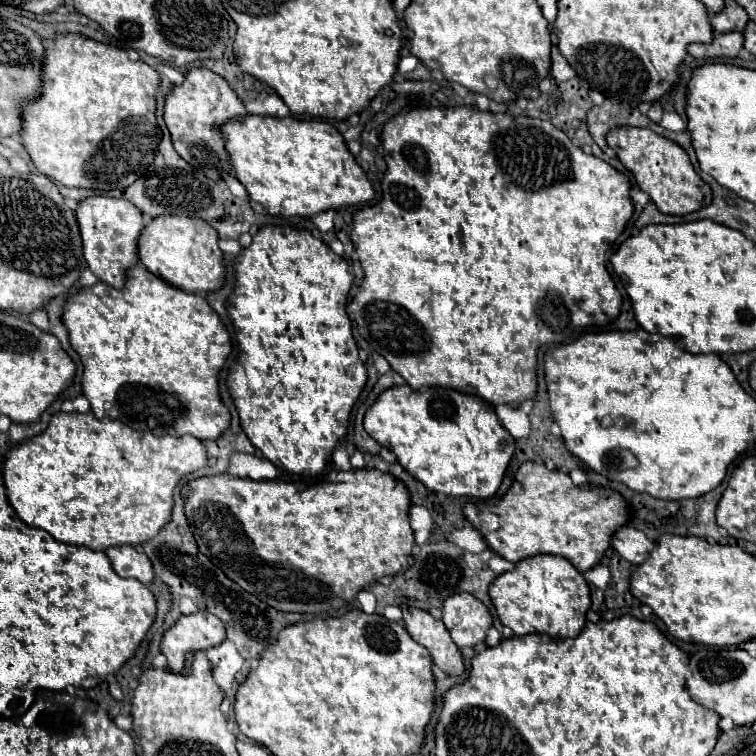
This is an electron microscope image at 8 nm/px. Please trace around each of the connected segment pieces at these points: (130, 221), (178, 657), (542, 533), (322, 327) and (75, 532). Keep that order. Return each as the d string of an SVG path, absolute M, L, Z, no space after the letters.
M90 196L78 204L76 220L80 226L84 260L92 270L92 274L114 288L122 288L126 280L126 270L138 264L136 242L140 230L144 228L144 218L140 210L136 210L136 206L132 206L132 202L126 200L108 196Z
M210 612L182 614L172 628L168 628L160 642L160 652L168 660L168 670L184 670L186 654L194 650L206 650L224 642L224 624Z
M524 462L510 486L496 504L466 502L462 508L466 520L484 536L488 548L498 556L520 562L538 554L560 554L576 570L590 570L610 548L616 528L628 520L626 502L618 492L592 486L574 486L570 476L560 470L548 470L544 464Z
M264 226L252 236L252 244L242 248L240 254L234 258L234 278L236 278L236 282L234 282L234 292L228 298L228 314L230 314L232 324L234 324L234 332L236 332L236 340L238 340L238 348L240 348L238 364L242 370L228 370L226 384L230 390L232 402L236 404L236 410L240 416L240 426L246 432L246 436L250 438L250 442L276 468L286 470L286 472L294 472L294 474L304 474L304 476L320 474L326 468L334 446L344 440L350 410L356 404L356 400L366 384L366 366L358 358L358 346L352 338L352 324L350 324L350 318L346 314L346 300L348 300L348 292L350 292L352 280L354 280L354 270L344 256L334 254L328 248L328 244L324 244L320 238L314 238L308 230Z
M58 412L50 418L48 428L38 434L32 436L24 442L20 442L18 446L12 446L12 450L8 450L8 454L4 454L4 462L2 462L2 480L6 486L6 498L10 502L10 506L14 508L14 512L28 524L28 526L36 526L42 528L46 532L50 532L58 542L64 544L78 544L78 546L88 546L90 550L106 550L108 546L120 546L120 544L130 544L130 546L138 546L144 540L156 536L162 526L166 526L170 522L170 514L172 514L172 494L174 494L174 486L178 484L178 480L188 474L194 472L198 468L206 466L206 450L202 446L202 442L194 436L152 436L152 434L140 434L136 430L132 430L130 426L122 424L120 420L98 420L94 418L94 414L80 414L80 412Z

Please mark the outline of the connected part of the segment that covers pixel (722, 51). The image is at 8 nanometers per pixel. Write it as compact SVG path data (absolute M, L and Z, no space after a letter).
M728 32L728 34L716 34L710 44L692 44L688 46L688 54L694 58L716 58L716 56L726 56L726 58L736 58L742 50L744 36L742 32Z

